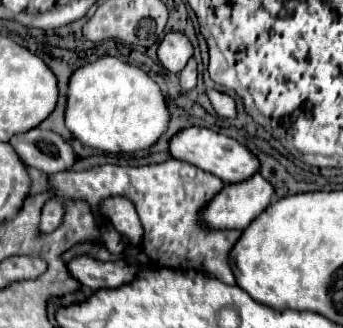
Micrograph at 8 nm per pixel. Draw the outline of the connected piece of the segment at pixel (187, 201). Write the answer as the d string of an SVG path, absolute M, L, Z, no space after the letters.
M167 160L163 164L151 164L151 166L97 166L85 172L59 172L51 176L51 184L55 190L55 198L49 200L41 214L39 232L47 234L55 230L63 220L63 202L67 198L85 200L89 202L95 220L103 222L99 216L99 200L105 200L109 196L127 196L141 218L141 224L145 228L143 236L143 252L151 258L151 264L163 266L163 268L177 268L177 270L199 270L203 274L211 274L219 278L225 284L235 284L235 276L229 264L231 246L241 238L241 230L213 230L201 220L201 210L223 190L223 180L217 176L199 170L193 164L187 164L183 160Z

